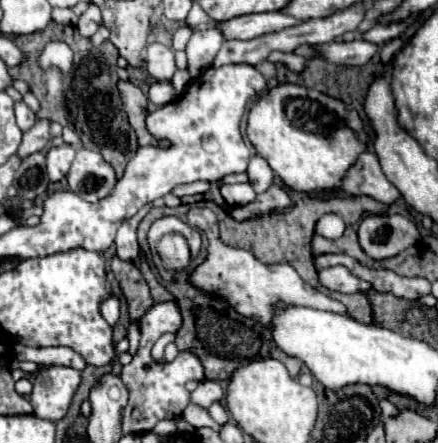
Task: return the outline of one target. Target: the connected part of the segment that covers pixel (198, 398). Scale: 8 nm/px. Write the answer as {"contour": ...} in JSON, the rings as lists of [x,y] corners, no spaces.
{"contour":[[[201,380],[197,388],[191,392],[191,402],[197,406],[211,406],[213,402],[223,398],[223,388],[215,380]]]}

